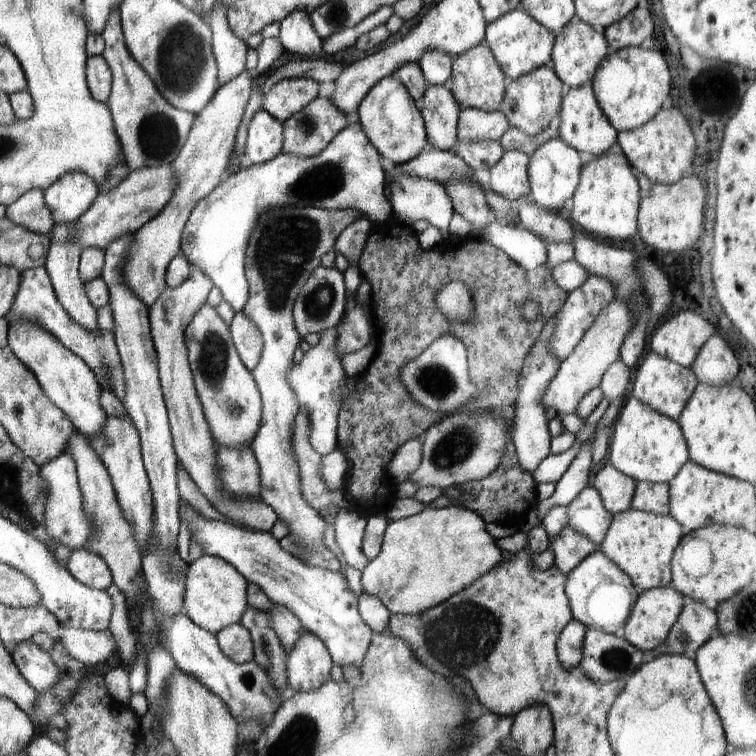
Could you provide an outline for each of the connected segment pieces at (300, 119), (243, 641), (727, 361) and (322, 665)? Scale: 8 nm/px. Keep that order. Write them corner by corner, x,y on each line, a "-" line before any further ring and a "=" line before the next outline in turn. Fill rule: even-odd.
318,96
300,112
296,112
283,122
284,142
282,152
296,156
316,156
320,154
336,134
346,128
346,114
334,106
331,97
=
241,623
227,626
216,635
220,650
236,664
252,662
254,660
254,646
251,632
248,632
=
714,334
706,340
696,354
692,370
698,383
721,387
735,383
734,378
740,370
734,352
728,343
=
304,631
290,651
286,666
288,687
294,692
318,690
330,679
333,665
326,645
310,631

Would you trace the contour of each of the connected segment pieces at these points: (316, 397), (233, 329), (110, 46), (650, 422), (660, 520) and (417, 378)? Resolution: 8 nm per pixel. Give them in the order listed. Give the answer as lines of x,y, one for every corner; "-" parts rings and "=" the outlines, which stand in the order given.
336,327
321,334
320,342
304,353
300,362
292,362
290,370
286,372
286,380
288,380
288,386
292,388
294,396
296,396
298,410
304,410
308,416
308,422
310,422
310,430
308,430
310,446
321,457
330,454
337,448
337,420
342,408
338,406
336,390
342,388
344,380
346,380
346,372
342,367
342,361
338,358
338,352
336,352
336,336
338,336
=
240,311
234,316
229,330
242,364
250,372
254,372
254,368
260,362
262,348
264,348
262,334
260,334
258,326
252,320
248,320
246,314
=
118,8
112,12
101,34
105,42
102,55
112,72
111,96
107,105
114,117
125,164
132,172
140,168
171,165
192,128
193,114
173,107
161,96
154,82
131,55
=
633,396
622,406
612,438
609,464
635,481
669,484
686,462
690,461
688,446
679,423
662,416
=
630,507
613,515
600,549
630,577
637,590
646,591
670,585
671,560
682,536
682,525
670,515
656,515
=
442,332
430,346
400,370
400,380
410,392
412,400
430,412
442,412
444,417
458,412
462,406
478,394
468,374
467,350
461,340
450,332

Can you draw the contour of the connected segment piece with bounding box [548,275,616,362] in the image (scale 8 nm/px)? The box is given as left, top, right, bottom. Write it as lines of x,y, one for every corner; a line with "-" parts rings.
588,275
588,280
572,292
568,293
568,298
564,302
564,306
560,309
560,312
556,317
556,328
550,336
550,352
554,354
554,358
558,362
562,362
570,356
570,353
582,338
586,334
586,330
594,324
594,320
598,318
598,314
612,302
612,299
616,297
616,286
606,280
606,278
600,278
600,276

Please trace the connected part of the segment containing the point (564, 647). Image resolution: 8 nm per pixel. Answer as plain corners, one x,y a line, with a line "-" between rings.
573,618
560,633
557,640
558,658
566,668
576,668
580,665
587,629
587,626

